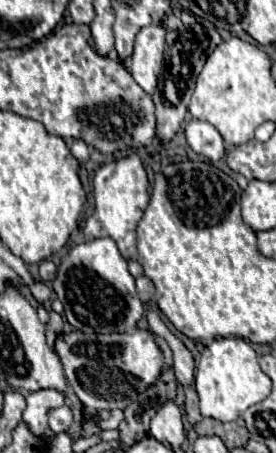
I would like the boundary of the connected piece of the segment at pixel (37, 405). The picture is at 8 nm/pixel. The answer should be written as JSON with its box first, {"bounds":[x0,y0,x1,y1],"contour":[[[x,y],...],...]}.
{"bounds":[23,388,65,436],"contour":[[[45,388],[45,390],[37,390],[37,392],[29,392],[25,394],[25,410],[23,410],[23,420],[31,426],[31,430],[41,436],[47,430],[47,414],[49,410],[63,406],[65,404],[65,396],[53,388]]]}

